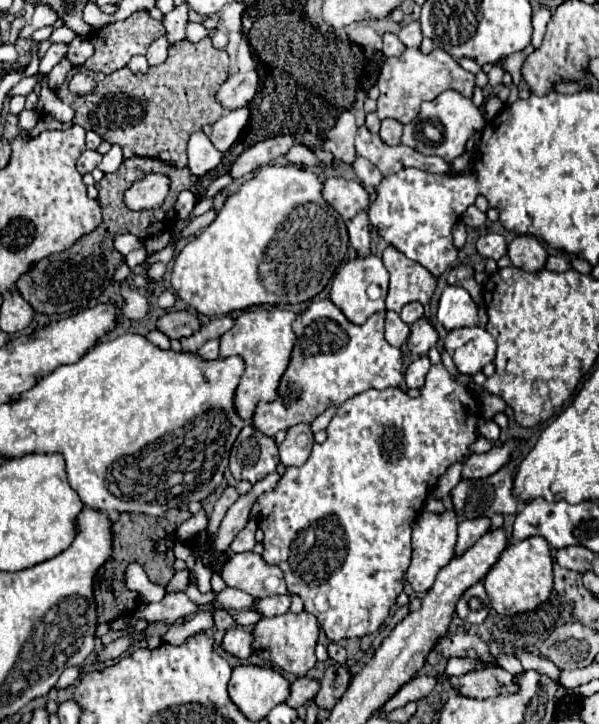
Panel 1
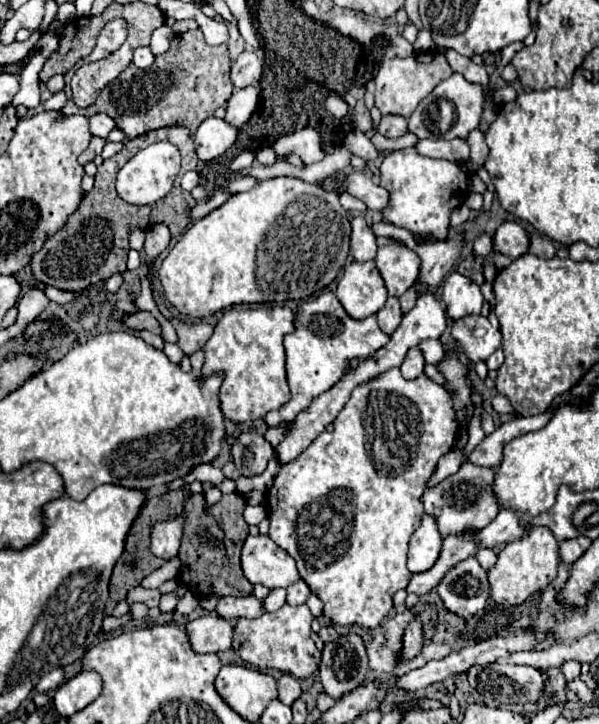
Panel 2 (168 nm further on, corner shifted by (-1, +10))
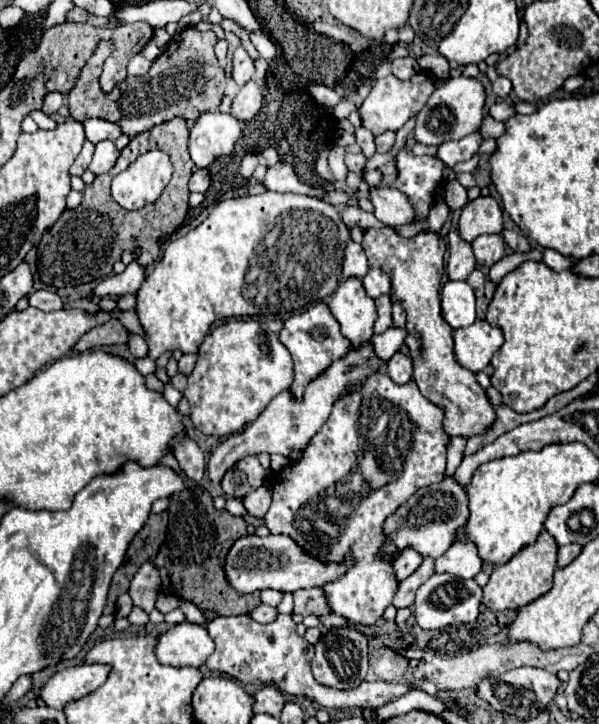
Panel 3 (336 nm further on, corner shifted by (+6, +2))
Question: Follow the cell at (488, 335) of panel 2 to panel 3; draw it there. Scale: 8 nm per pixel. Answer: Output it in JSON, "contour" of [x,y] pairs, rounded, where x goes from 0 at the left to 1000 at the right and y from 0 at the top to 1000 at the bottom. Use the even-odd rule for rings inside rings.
{"contour":[[[795,442],[788,450],[758,456],[758,489],[765,500],[788,514],[801,514],[815,506],[838,472],[835,453],[818,450],[811,442]]]}

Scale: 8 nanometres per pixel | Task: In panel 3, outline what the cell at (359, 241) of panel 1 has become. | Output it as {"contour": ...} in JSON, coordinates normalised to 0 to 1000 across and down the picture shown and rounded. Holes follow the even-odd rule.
{"contour":[[[584,331],[581,340],[578,340],[578,345],[574,345],[571,381],[574,384],[584,384],[584,381],[604,384],[611,376],[614,376],[614,359],[611,359],[608,343],[604,343],[604,337],[594,337],[594,334]]]}

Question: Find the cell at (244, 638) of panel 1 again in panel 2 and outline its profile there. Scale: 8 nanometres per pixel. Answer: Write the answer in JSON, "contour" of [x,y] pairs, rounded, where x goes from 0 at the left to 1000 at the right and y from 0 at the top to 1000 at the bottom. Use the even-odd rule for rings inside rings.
{"contour":[[[346,848],[312,859],[312,881],[329,903],[359,903],[386,895],[389,865],[362,848]]]}

